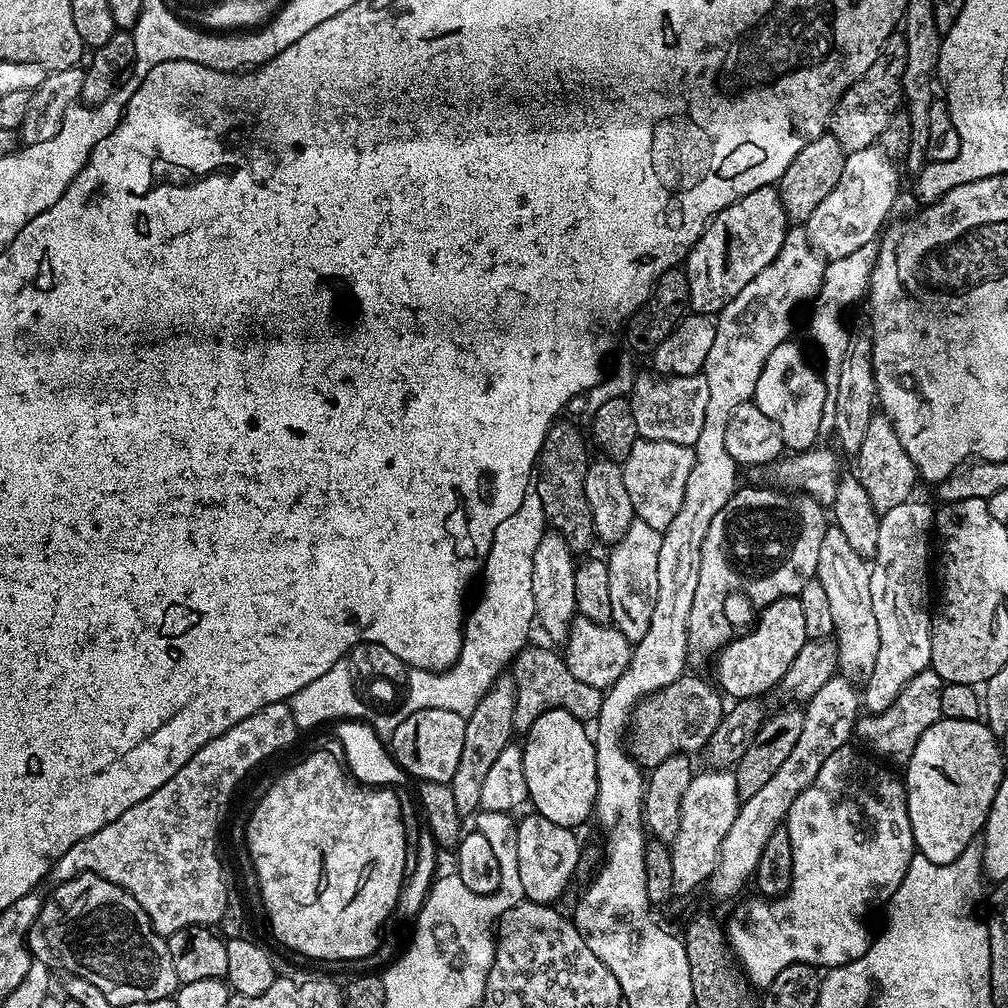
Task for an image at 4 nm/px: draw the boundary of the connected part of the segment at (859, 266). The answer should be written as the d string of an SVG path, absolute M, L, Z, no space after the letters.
M875 243L867 244L854 250L854 254L846 254L846 258L829 260L824 266L822 286L816 291L811 301L812 317L808 320L808 332L814 343L820 347L820 356L824 359L822 375L829 397L838 394L838 373L842 366L842 358L846 358L850 332L844 329L844 311L855 300L863 301L872 282L872 270L876 261L878 248Z

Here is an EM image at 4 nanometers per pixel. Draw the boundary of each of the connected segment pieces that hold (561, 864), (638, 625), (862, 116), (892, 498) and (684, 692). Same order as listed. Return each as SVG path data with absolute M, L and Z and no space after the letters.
M535 814L520 816L516 826L518 838L518 878L523 899L539 904L557 903L556 899L568 888L576 867L580 864L580 840L571 828L550 822Z
M635 519L630 522L630 530L622 534L617 544L611 545L607 553L608 573L610 574L610 614L612 624L628 640L641 640L650 627L650 618L654 614L654 602L658 598L658 553L662 551L662 533L654 530L654 526L646 526L646 522Z
M897 30L882 42L882 50L878 58L874 58L874 66L858 78L840 95L840 101L832 112L830 121L830 135L838 138L838 146L842 146L845 153L857 152L873 147L879 141L882 130L890 122L890 118L901 107L903 86L903 70L906 69L906 38L903 31Z
M877 414L870 418L870 426L866 429L866 435L862 437L862 446L854 453L856 468L854 475L862 482L866 494L870 494L870 502L877 512L883 513L894 506L902 506L902 502L913 499L912 492L918 485L918 469L902 450L902 442L898 442L898 434L894 430L890 417Z
M685 674L636 705L630 725L630 751L641 769L651 770L671 756L705 751L726 711L725 697L709 684L700 676Z

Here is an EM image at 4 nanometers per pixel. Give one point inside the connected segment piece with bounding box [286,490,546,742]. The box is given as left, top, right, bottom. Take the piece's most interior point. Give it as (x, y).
(496, 629)

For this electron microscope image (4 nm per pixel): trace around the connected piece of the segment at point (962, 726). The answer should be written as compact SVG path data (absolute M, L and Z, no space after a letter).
M941 718L934 722L932 726L918 740L918 744L914 746L914 750L906 759L908 769L902 772L904 789L906 790L906 810L910 814L910 830L914 830L914 842L919 855L930 858L930 862L938 862L945 864L946 862L954 862L954 858L958 858L958 854L962 854L962 850L966 850L966 846L970 846L983 833L984 823L988 821L990 814L990 806L994 802L994 794L998 794L998 786L1002 782L1002 778L1006 775L1006 757L1000 749L1000 741L997 736L988 729L987 723L983 719L977 720L950 720Z

